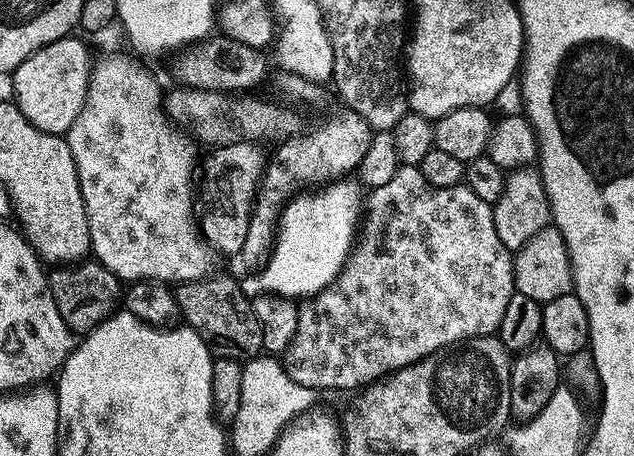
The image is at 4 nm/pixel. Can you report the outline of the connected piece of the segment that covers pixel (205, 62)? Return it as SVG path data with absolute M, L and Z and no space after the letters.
M216 35L203 43L191 46L182 55L184 57L178 61L178 77L183 86L207 93L234 95L239 91L254 91L246 89L256 88L265 79L266 55L263 50L248 47L231 37Z

